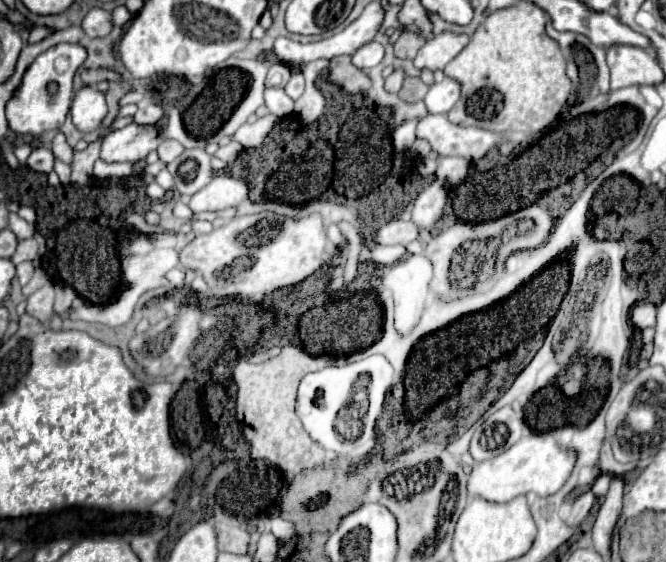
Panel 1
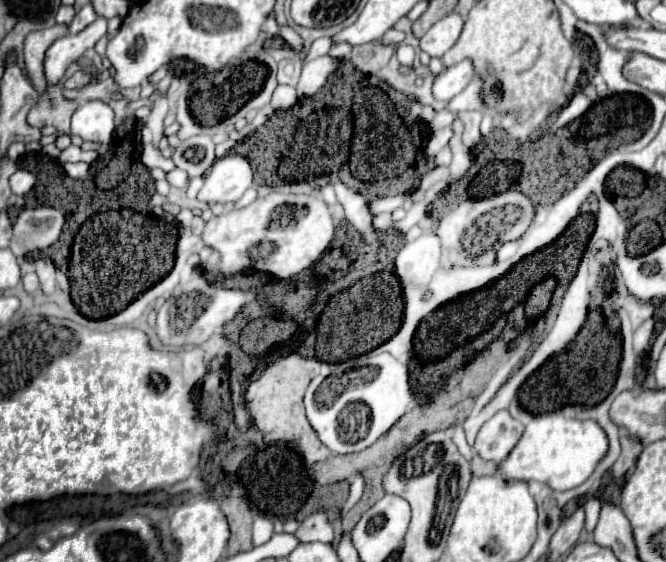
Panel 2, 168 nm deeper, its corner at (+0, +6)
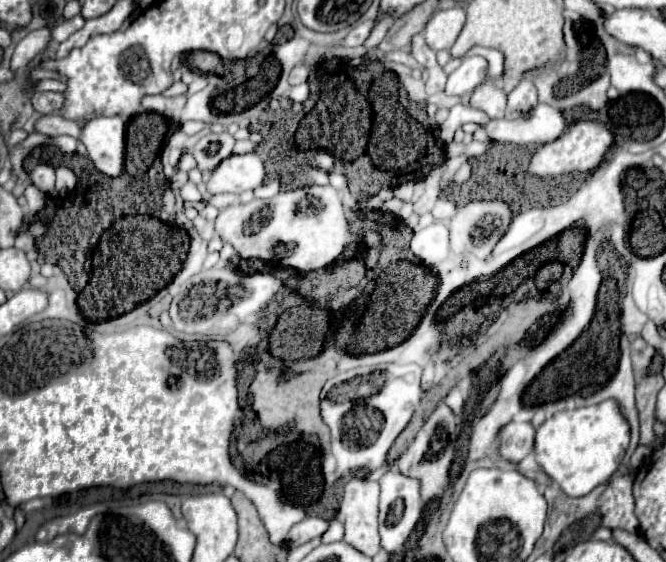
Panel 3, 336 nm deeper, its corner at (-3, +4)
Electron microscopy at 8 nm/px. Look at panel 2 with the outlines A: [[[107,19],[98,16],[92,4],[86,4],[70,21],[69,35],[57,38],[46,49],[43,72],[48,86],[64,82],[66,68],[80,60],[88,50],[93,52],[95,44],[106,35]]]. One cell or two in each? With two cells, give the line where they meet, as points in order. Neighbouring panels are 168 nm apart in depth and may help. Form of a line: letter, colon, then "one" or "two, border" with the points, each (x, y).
A: two, border (98, 17), (76, 33), (69, 34)

